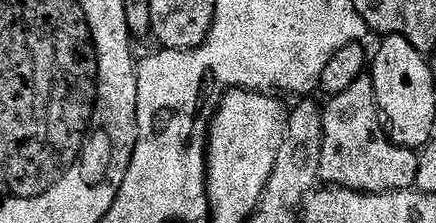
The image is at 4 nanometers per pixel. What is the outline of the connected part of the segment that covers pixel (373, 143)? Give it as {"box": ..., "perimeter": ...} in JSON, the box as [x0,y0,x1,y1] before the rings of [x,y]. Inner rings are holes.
{"box":[319,77,420,195],"perimeter":[[[365,77],[354,81],[350,89],[331,96],[327,102],[328,104],[325,102],[322,107],[324,136],[322,137],[322,161],[320,162],[319,182],[321,184],[332,189],[360,191],[363,195],[388,195],[391,191],[407,191],[415,188],[420,156],[413,148],[400,147],[392,142],[382,122],[380,108],[376,106],[376,94],[371,78]]]}

